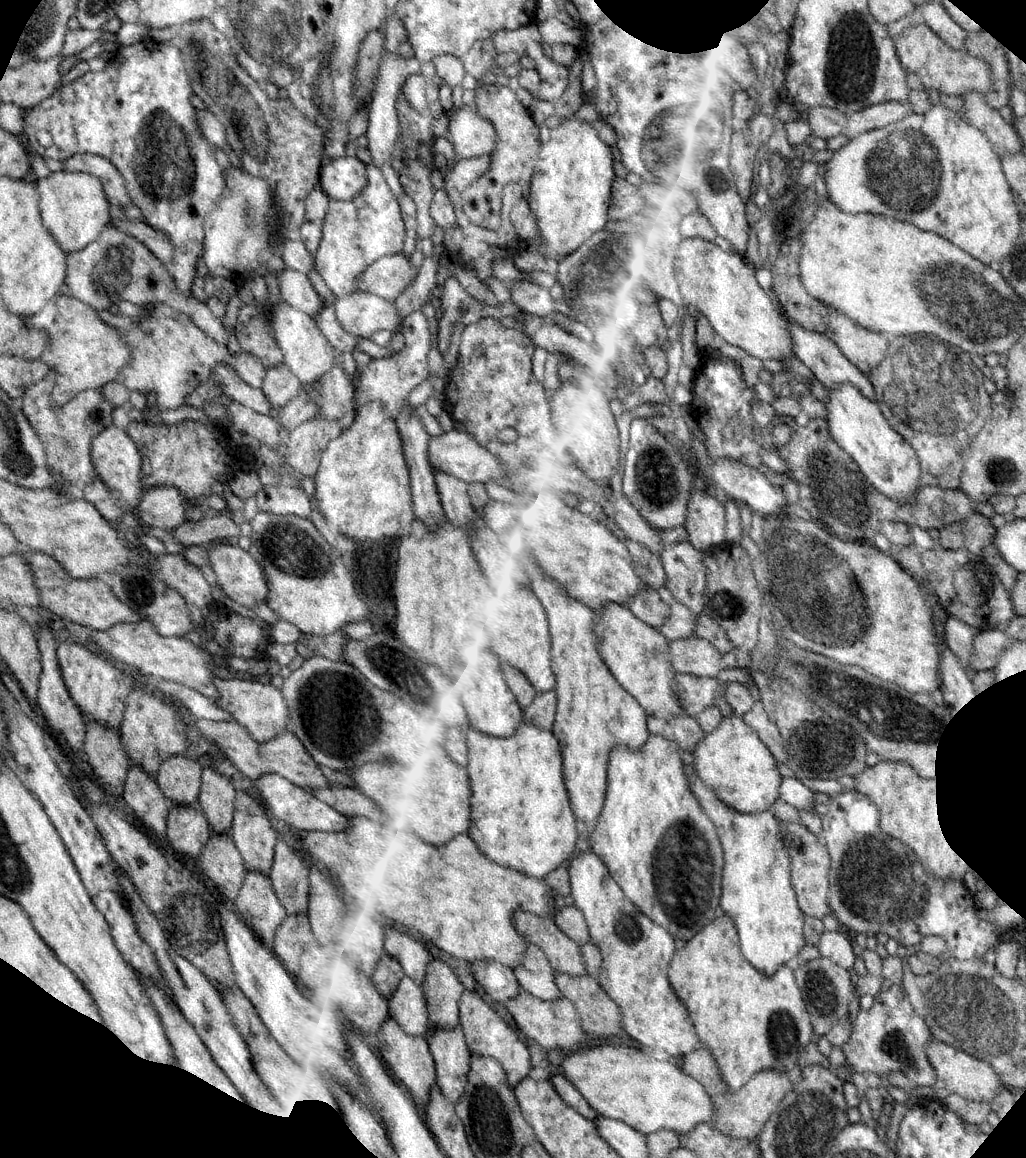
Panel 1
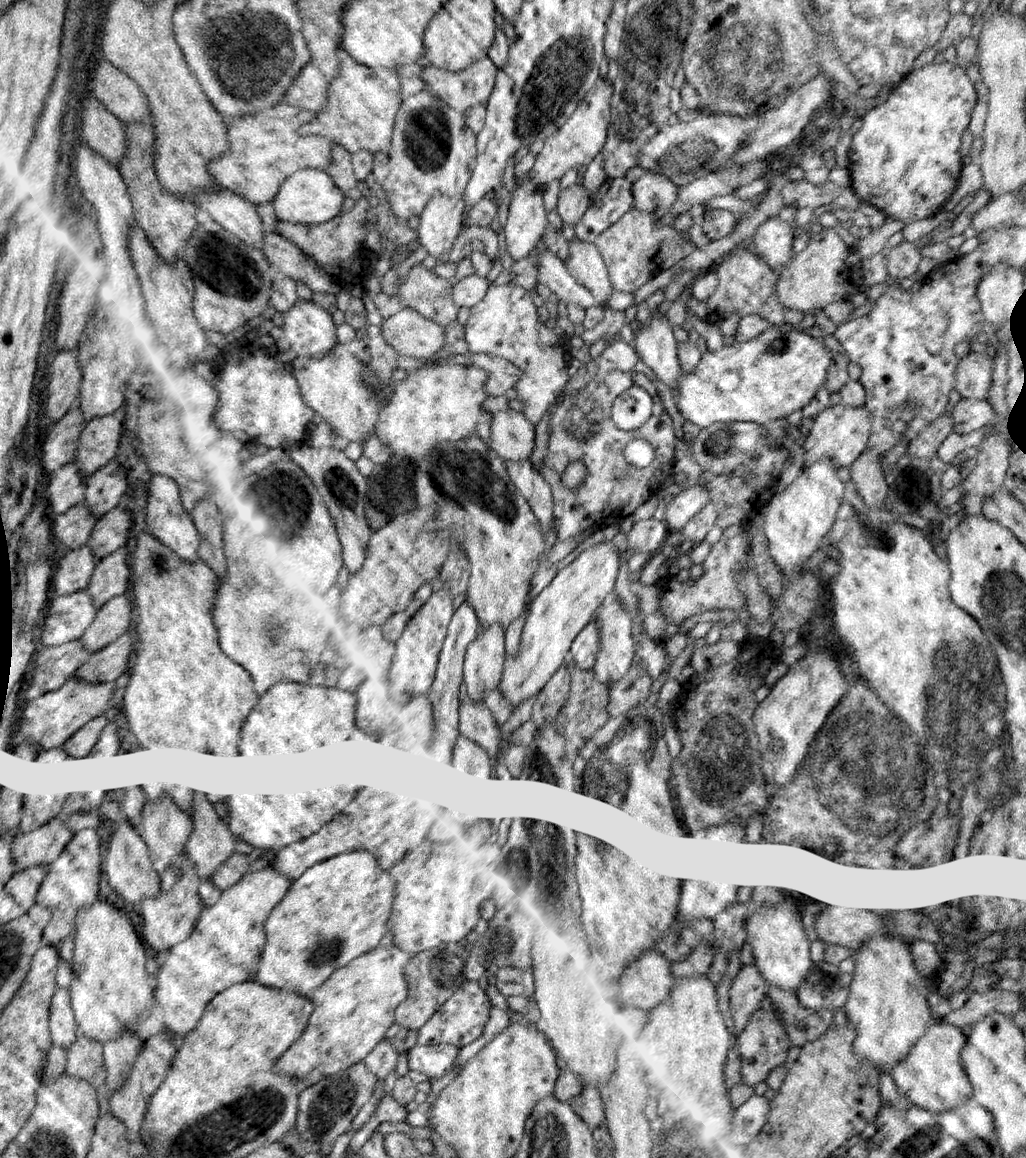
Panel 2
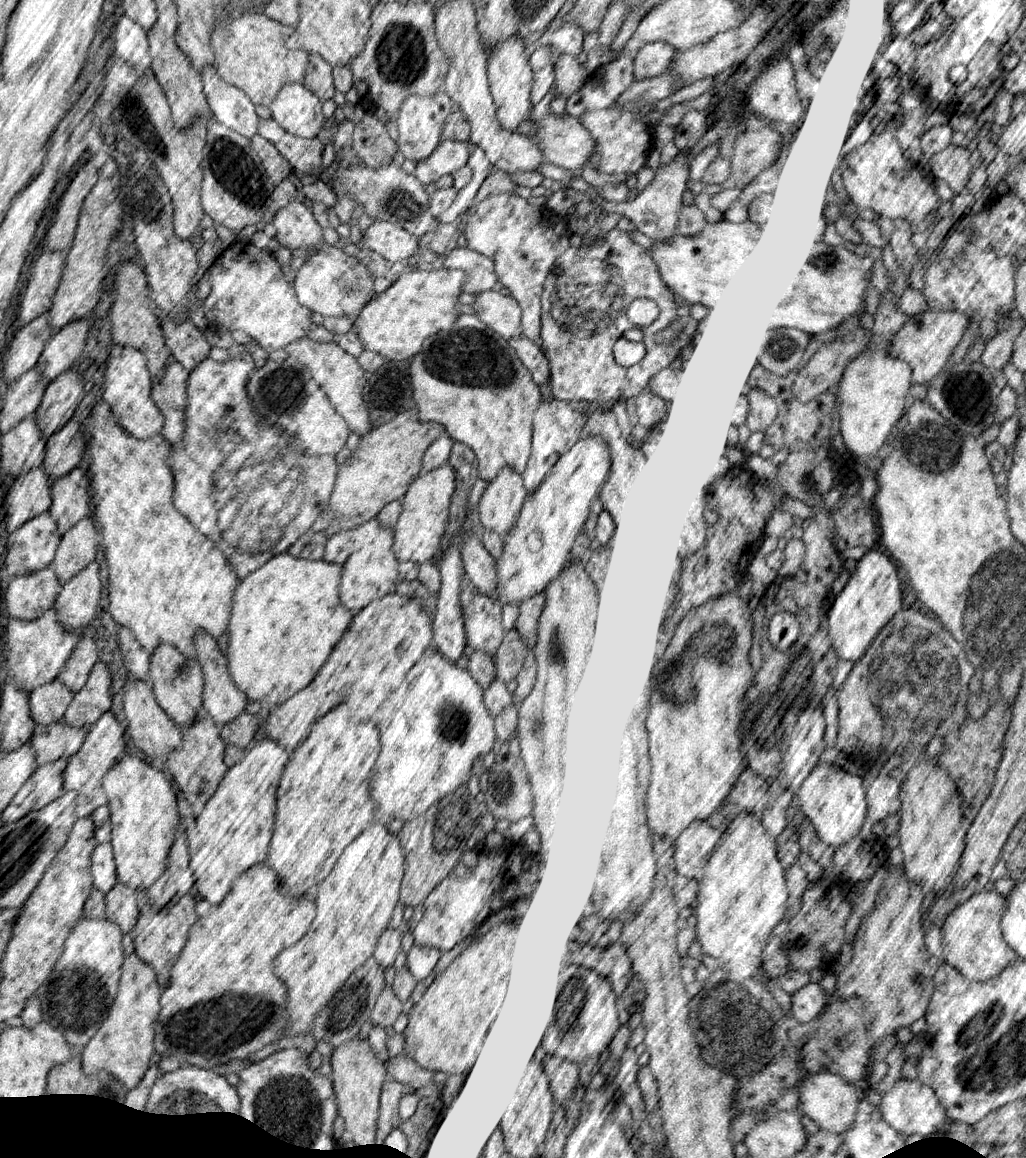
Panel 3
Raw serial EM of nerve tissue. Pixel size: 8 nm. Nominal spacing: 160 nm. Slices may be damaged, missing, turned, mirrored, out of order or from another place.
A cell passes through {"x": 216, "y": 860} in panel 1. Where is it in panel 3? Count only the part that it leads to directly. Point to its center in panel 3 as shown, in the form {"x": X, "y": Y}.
{"x": 30, "y": 497}

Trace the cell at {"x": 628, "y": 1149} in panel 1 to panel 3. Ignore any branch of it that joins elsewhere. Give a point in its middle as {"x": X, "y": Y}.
{"x": 104, "y": 869}

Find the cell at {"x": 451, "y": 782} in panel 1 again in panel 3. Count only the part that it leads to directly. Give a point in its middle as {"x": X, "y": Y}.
{"x": 255, "y": 493}

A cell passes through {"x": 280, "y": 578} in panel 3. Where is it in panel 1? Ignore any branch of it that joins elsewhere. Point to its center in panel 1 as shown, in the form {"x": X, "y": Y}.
{"x": 521, "y": 818}

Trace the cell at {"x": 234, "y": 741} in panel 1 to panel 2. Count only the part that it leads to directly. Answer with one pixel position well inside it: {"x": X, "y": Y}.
{"x": 159, "y": 427}

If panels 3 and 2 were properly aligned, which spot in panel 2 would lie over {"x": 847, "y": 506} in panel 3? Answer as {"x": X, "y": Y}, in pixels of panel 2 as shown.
{"x": 782, "y": 590}

